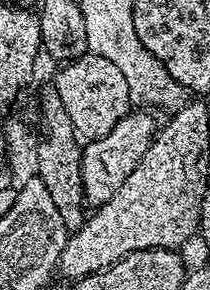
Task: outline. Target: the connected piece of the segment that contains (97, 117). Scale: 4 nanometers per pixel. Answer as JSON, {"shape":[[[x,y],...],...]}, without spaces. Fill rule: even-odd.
{"shape":[[[88,53],[82,59],[60,66],[58,70],[59,76],[53,79],[53,85],[59,90],[69,121],[73,121],[76,132],[84,140],[105,137],[121,120],[128,118],[133,107],[131,90],[121,69],[117,69],[113,61]]]}

